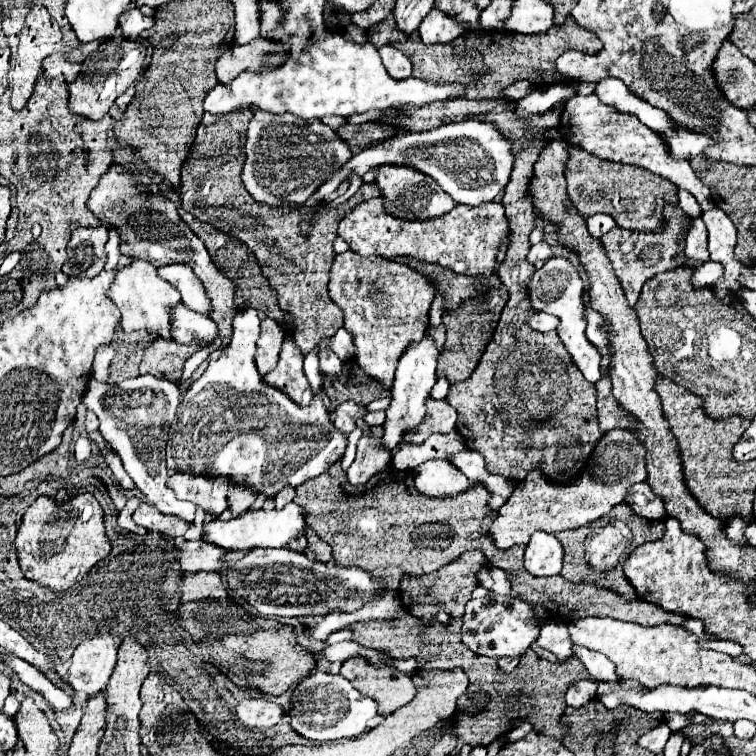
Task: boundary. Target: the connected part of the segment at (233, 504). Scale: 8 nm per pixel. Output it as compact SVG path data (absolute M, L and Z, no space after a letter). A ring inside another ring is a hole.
M231 488L227 492L227 502L229 502L229 510L231 514L241 514L241 512L247 512L249 506L253 504L255 500L255 494L245 490L245 488Z

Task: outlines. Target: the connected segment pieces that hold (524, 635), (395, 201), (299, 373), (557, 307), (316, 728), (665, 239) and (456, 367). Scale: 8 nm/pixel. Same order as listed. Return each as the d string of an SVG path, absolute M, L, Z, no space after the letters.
M489 594L485 598L467 602L461 642L479 656L521 658L531 648L531 644L539 638L539 630L541 630L541 624L527 602L511 596Z
M379 166L375 170L375 186L381 192L381 198L385 200L385 212L393 214L393 218L405 218L405 220L429 220L439 218L453 210L453 198L437 186L437 182L413 168L407 166Z
M285 338L279 354L279 364L263 378L263 382L281 390L301 406L309 406L309 402L313 400L309 382L303 374L303 354L291 338Z
M549 258L545 268L535 270L535 274L531 276L529 284L529 300L531 300L531 308L535 312L549 312L553 316L559 318L559 326L557 326L557 334L565 346L565 350L569 352L569 356L573 358L573 362L577 364L577 368L581 370L581 374L591 382L597 384L601 380L601 356L597 352L597 348L585 338L585 302L583 302L583 280L579 278L577 270L565 260L565 258Z
M313 672L303 678L293 690L289 726L307 740L329 742L359 736L361 732L365 732L365 726L373 716L377 716L377 702L351 688L347 678L343 678L341 674Z
M665 204L663 206L663 226L659 232L635 232L635 230L623 230L617 226L601 236L601 242L607 250L607 256L615 268L617 278L621 280L621 286L631 306L635 306L639 292L649 278L653 278L659 272L679 268L679 264L675 262L675 258L683 252L679 246L679 238L691 228L691 220L693 218L687 212L683 212L679 204Z
M491 288L485 302L477 302L473 298L465 300L457 310L447 310L443 314L443 326L447 330L447 340L441 352L441 358L437 360L437 378L447 378L449 384L461 382L473 374L473 368L477 368L479 358L483 356L487 342L491 340L491 334L495 330L495 322L501 316L503 306L507 304L509 294L503 290Z

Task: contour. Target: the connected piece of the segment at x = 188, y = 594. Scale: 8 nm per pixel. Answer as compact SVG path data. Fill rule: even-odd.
M197 572L181 580L181 600L207 600L227 596L223 578L219 572Z

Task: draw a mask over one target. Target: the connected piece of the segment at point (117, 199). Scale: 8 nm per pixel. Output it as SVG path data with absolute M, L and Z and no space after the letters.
M111 166L109 172L101 178L99 186L91 192L87 200L87 208L93 216L107 228L115 228L121 238L121 254L129 258L143 258L153 266L163 266L171 262L189 264L195 270L195 276L203 282L205 292L211 300L209 318L217 324L221 336L221 348L229 344L231 338L231 320L237 314L235 298L235 282L223 276L217 266L211 262L205 244L193 234L193 230L179 218L175 204L161 196L159 186L143 176L143 174L129 174L123 172L121 166Z

